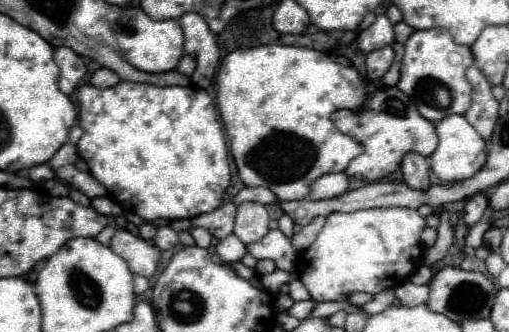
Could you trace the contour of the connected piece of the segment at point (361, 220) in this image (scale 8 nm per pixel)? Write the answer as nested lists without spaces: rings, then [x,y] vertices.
[[[407,207],[331,213],[311,247],[299,255],[299,279],[317,303],[347,301],[351,293],[359,291],[377,295],[383,289],[395,289],[411,277],[417,255],[423,255],[423,249],[419,251],[423,227],[425,219],[417,209]]]

